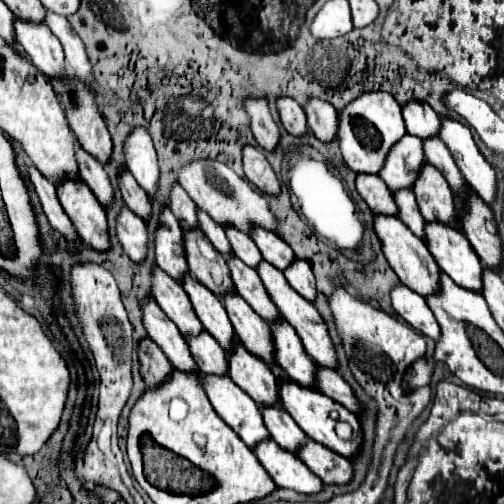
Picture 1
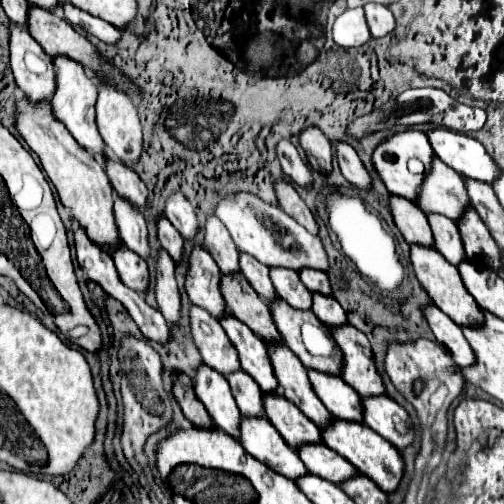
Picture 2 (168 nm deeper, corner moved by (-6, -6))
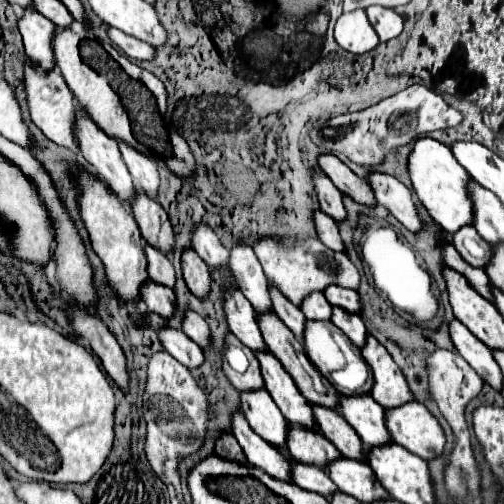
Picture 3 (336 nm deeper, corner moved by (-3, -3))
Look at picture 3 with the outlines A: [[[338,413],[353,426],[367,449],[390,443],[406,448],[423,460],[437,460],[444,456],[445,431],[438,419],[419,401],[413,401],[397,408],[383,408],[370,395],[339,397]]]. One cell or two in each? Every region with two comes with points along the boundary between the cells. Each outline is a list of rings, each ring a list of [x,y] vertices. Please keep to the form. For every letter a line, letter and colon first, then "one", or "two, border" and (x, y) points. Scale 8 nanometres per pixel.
A: two, border (386, 409), (385, 426), (388, 429), (392, 442)

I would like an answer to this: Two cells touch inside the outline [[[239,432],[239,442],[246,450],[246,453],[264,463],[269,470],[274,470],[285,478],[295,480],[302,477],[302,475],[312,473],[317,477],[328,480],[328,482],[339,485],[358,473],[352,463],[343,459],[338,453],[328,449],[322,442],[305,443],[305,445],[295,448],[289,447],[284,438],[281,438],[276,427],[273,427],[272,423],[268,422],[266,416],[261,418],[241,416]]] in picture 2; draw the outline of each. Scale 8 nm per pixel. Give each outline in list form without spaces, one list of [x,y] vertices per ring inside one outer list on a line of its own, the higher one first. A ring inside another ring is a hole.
[[[241,416],[239,432],[239,442],[246,453],[264,463],[269,470],[292,480],[309,473],[295,448],[289,447],[266,416]]]
[[[322,442],[305,443],[303,446],[295,447],[295,451],[309,473],[336,485],[358,473],[352,463],[328,449]]]

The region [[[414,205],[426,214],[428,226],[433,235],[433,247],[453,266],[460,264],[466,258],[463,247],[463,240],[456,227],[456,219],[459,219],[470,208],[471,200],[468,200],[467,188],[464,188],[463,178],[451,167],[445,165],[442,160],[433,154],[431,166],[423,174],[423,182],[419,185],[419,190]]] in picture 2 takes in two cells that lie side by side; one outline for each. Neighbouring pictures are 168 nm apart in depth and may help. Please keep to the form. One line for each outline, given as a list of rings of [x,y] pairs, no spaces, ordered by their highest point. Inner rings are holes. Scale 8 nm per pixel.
[[[435,154],[430,168],[423,174],[423,182],[419,185],[413,203],[424,214],[442,214],[454,221],[461,218],[471,206],[461,175]]]
[[[427,213],[426,217],[433,235],[434,249],[453,266],[467,259],[456,222],[445,215],[436,213]]]

